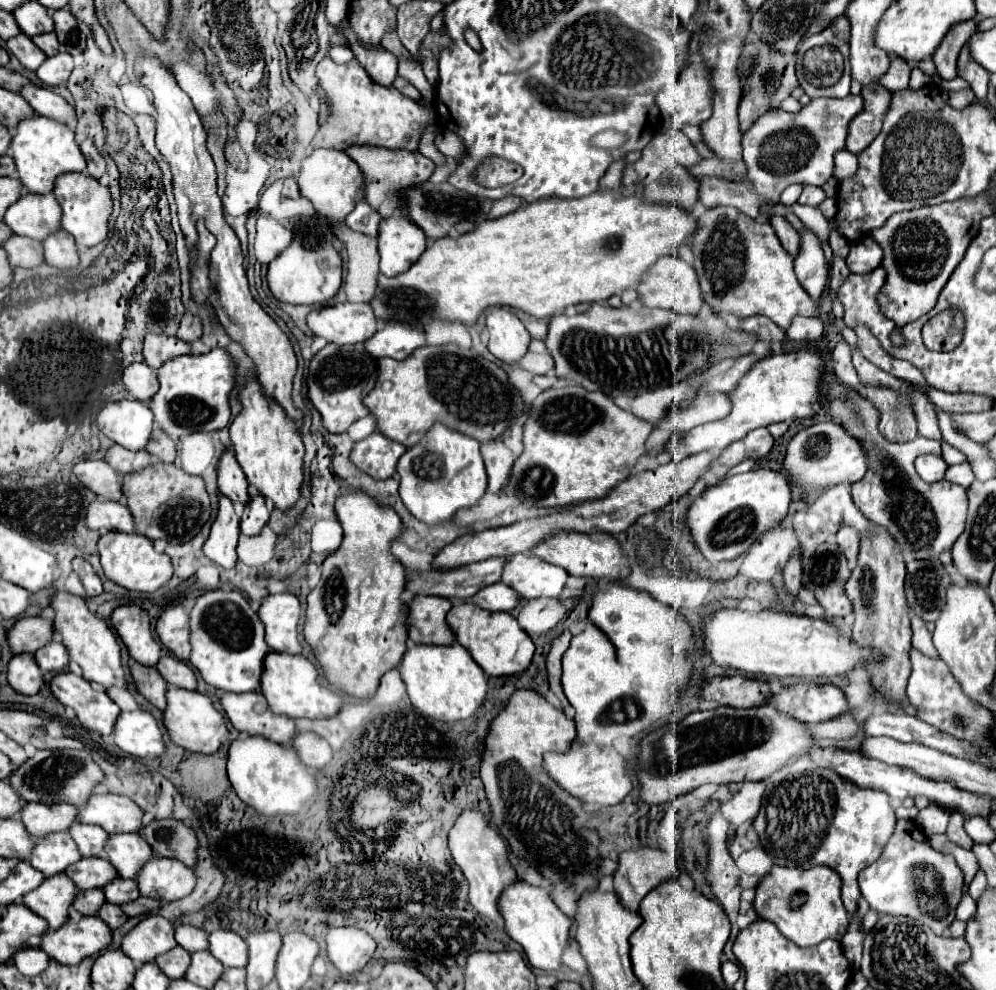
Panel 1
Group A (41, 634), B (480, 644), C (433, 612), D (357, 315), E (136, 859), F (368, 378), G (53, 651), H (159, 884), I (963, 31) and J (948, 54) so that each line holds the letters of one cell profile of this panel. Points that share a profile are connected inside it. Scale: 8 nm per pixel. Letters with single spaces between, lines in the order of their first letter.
A
B
C
D
E
F
G
H
I J

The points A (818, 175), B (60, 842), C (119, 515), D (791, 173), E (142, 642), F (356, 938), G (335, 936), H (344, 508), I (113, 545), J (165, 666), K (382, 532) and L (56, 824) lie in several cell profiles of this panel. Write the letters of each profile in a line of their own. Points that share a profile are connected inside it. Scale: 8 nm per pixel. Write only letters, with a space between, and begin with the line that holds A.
A D
B
C
E
F G
H K
I
J
L

